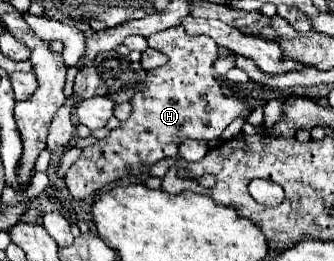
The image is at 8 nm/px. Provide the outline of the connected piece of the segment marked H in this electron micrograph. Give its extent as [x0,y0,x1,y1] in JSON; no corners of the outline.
[66,26,250,200]

